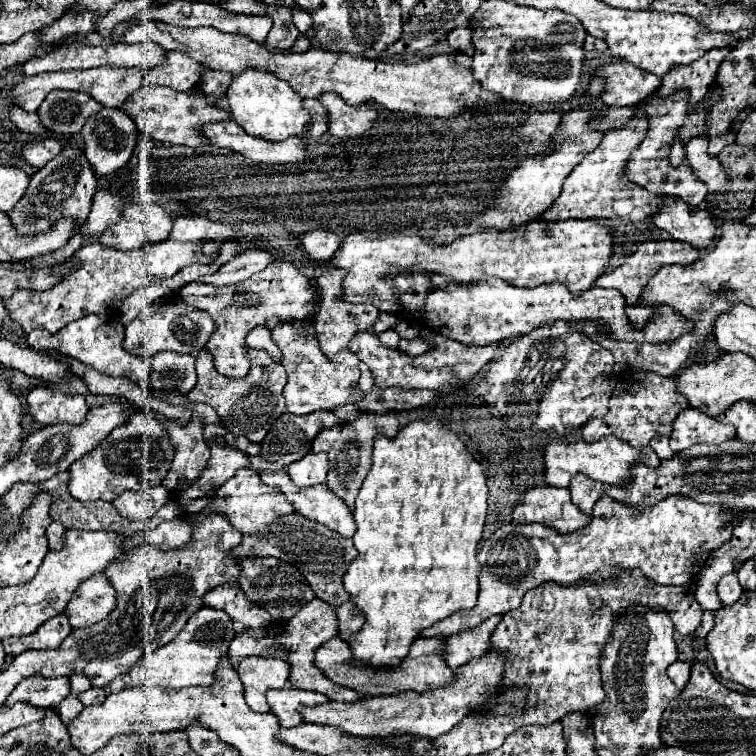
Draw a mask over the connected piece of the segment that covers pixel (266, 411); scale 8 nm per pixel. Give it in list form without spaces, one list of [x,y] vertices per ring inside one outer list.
[[[249,348],[249,374],[243,378],[229,378],[215,370],[213,354],[209,350],[201,350],[197,354],[197,384],[187,394],[189,402],[205,402],[215,408],[217,416],[223,420],[225,428],[233,434],[247,436],[251,442],[261,442],[265,434],[271,430],[271,422],[285,412],[285,398],[283,386],[287,384],[285,366],[269,356],[267,350]]]

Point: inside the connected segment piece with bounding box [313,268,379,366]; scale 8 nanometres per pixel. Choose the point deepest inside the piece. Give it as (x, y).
(337, 321)

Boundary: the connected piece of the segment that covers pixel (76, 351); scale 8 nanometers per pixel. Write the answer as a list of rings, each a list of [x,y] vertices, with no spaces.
[[[89,314],[85,318],[79,318],[71,324],[67,324],[63,330],[59,330],[59,334],[49,336],[45,330],[33,330],[27,336],[27,344],[35,350],[57,350],[61,354],[67,354],[79,362],[83,362],[89,368],[99,370],[101,374],[107,376],[121,376],[127,378],[131,382],[147,382],[149,374],[151,374],[151,366],[147,360],[141,360],[139,356],[131,356],[121,348],[121,340],[123,340],[123,326],[119,322],[117,316],[111,314]]]

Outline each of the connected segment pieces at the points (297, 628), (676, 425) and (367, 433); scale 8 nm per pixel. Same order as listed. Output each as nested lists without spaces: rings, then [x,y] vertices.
[[[315,598],[315,602],[311,602],[311,606],[303,606],[303,610],[299,610],[299,614],[295,614],[295,618],[291,618],[291,622],[287,622],[287,626],[281,634],[283,634],[283,646],[287,646],[287,650],[289,650],[289,658],[287,658],[287,662],[291,664],[289,682],[293,688],[321,692],[321,694],[327,694],[331,700],[339,700],[339,702],[357,702],[363,696],[353,688],[329,682],[329,678],[315,666],[317,648],[335,636],[335,614],[331,614],[329,604]]]
[[[685,408],[673,420],[671,448],[675,452],[681,452],[693,444],[701,444],[701,442],[723,444],[733,438],[735,438],[735,426],[721,424],[719,420],[709,418],[701,410]]]
[[[363,412],[359,414],[353,422],[347,424],[337,424],[331,428],[323,428],[315,440],[311,450],[313,452],[325,452],[329,456],[329,476],[327,476],[327,486],[353,510],[357,492],[367,476],[367,470],[371,466],[371,452],[373,452],[373,438],[375,434],[383,432],[385,436],[395,436],[399,430],[399,420],[397,412],[385,412],[385,414],[375,414],[375,412]]]

